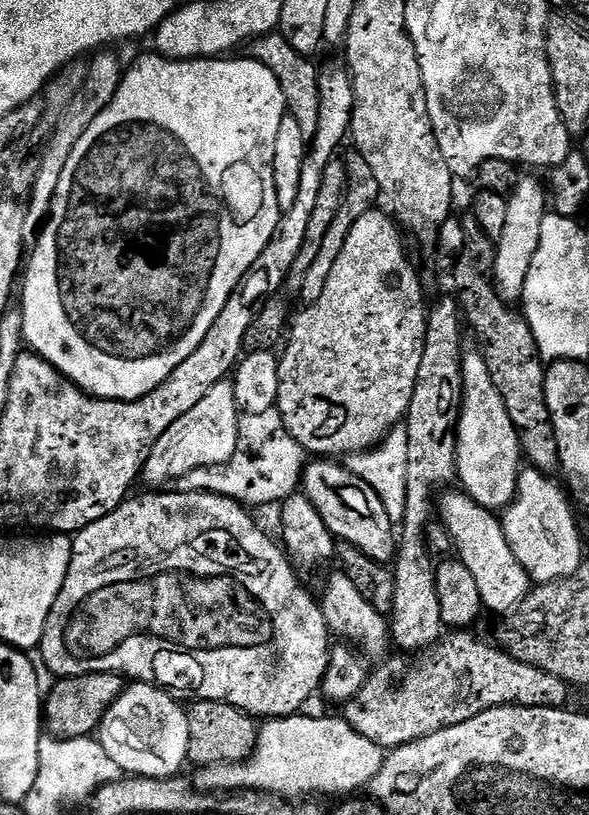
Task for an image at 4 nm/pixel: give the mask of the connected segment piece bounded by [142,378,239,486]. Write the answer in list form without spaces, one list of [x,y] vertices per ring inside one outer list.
[[[219,380],[210,394],[206,394],[206,398],[202,398],[202,402],[190,410],[190,414],[182,414],[182,418],[178,418],[178,422],[174,422],[174,426],[170,426],[162,438],[158,438],[148,461],[142,465],[143,479],[148,479],[152,486],[168,486],[168,483],[171,485],[177,482],[199,467],[226,464],[235,452],[236,435],[239,432],[237,419],[238,409],[232,380]]]

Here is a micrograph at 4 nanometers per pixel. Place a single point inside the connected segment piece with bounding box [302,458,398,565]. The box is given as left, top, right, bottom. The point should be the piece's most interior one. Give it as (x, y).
(352, 510)

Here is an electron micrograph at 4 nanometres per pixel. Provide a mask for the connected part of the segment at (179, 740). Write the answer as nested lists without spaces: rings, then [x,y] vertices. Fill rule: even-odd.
[[[132,682],[125,687],[102,718],[98,729],[100,745],[118,762],[121,773],[132,776],[149,776],[155,780],[169,780],[172,776],[181,775],[183,764],[189,763],[188,747],[190,746],[190,732],[188,726],[188,713],[176,705],[177,697],[169,694],[165,689],[155,684],[142,684]]]

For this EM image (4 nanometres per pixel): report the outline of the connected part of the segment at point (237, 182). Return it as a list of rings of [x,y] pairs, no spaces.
[[[159,54],[151,55],[142,57],[129,72],[127,69],[123,73],[118,90],[106,110],[102,110],[102,114],[90,122],[86,134],[78,138],[78,146],[74,146],[74,154],[70,154],[66,170],[62,170],[58,190],[52,195],[48,225],[36,249],[33,252],[31,249],[22,276],[24,344],[54,365],[67,380],[72,380],[89,396],[97,396],[99,400],[142,398],[166,382],[166,378],[170,378],[170,374],[174,374],[174,370],[182,366],[198,346],[202,346],[202,338],[206,338],[210,326],[214,326],[214,318],[222,314],[222,306],[226,306],[246,270],[250,270],[258,254],[262,254],[271,242],[282,215],[274,186],[274,141],[278,138],[278,126],[282,126],[282,118],[286,115],[278,78],[251,58],[170,60]]]

